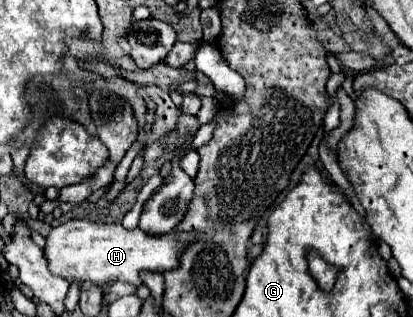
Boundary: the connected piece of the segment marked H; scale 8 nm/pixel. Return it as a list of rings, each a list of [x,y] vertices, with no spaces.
[[[69,220],[49,232],[45,238],[45,258],[53,276],[61,276],[69,284],[105,284],[111,280],[129,282],[133,286],[141,284],[139,272],[167,272],[179,266],[179,254],[183,248],[197,240],[199,234],[165,234],[149,236],[141,228],[125,230],[121,224],[97,224],[89,220]]]

